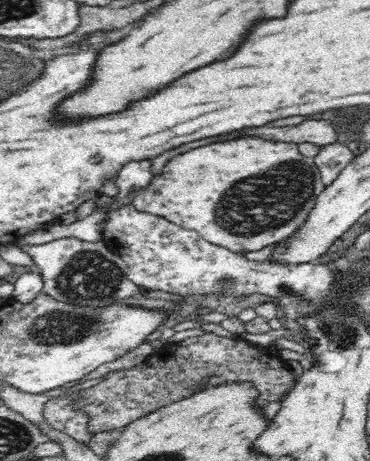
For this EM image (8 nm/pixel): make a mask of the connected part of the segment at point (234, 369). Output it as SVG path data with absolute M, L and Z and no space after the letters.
M206 332L200 336L187 337L175 344L168 344L154 351L139 366L130 370L112 371L105 375L105 379L97 385L85 389L77 399L77 405L89 415L88 427L92 433L110 431L112 429L125 428L130 422L149 413L170 405L175 401L191 396L193 393L188 387L202 381L204 377L210 377L205 387L216 387L222 383L250 381L260 391L257 405L265 407L272 401L280 399L280 393L290 391L296 381L292 380L292 372L288 370L285 361L278 356L278 350L267 348L258 349L250 346L245 340L238 336L232 339L221 337L212 332Z

